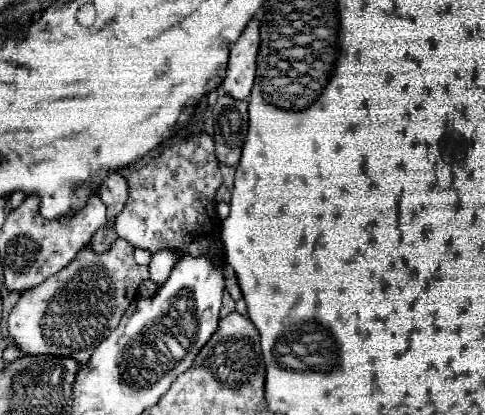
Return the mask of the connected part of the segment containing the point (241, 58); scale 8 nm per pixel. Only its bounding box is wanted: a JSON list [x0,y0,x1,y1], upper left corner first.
[221,20,259,100]

